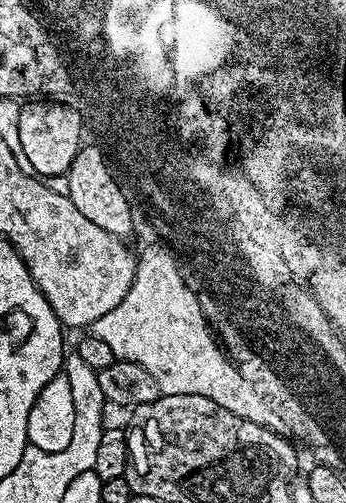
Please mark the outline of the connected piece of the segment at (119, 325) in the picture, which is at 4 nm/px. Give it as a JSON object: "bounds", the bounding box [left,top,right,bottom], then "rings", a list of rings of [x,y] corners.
{"bounds":[92,242,283,431],"rings":[[[162,242],[147,243],[144,245],[142,251],[138,252],[136,276],[133,279],[132,287],[128,290],[127,297],[110,312],[105,313],[99,320],[95,321],[92,325],[92,334],[97,339],[106,342],[110,346],[114,358],[126,363],[137,363],[142,365],[151,375],[155,378],[155,381],[159,383],[160,391],[165,395],[185,395],[185,396],[201,396],[207,397],[208,400],[215,401],[223,409],[227,409],[228,412],[234,413],[235,416],[243,417],[244,420],[254,421],[255,424],[269,427],[273,430],[279,431],[283,429],[281,418],[271,409],[269,403],[263,398],[261,394],[253,387],[252,383],[249,383],[241,373],[240,368],[225,354],[224,350],[220,347],[216,336],[212,333],[208,319],[205,318],[204,311],[198,303],[197,295],[191,293],[190,287],[182,279],[180,262],[178,258],[172,253],[172,250],[165,246]]]}

